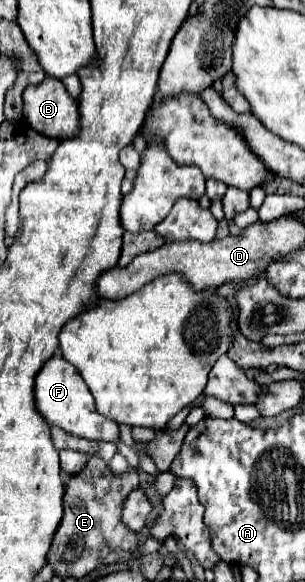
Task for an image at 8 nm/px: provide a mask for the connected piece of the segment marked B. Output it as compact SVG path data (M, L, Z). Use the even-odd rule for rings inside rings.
M48 76L44 82L28 86L22 94L22 100L22 116L36 132L56 140L76 134L80 124L78 106L60 80Z

